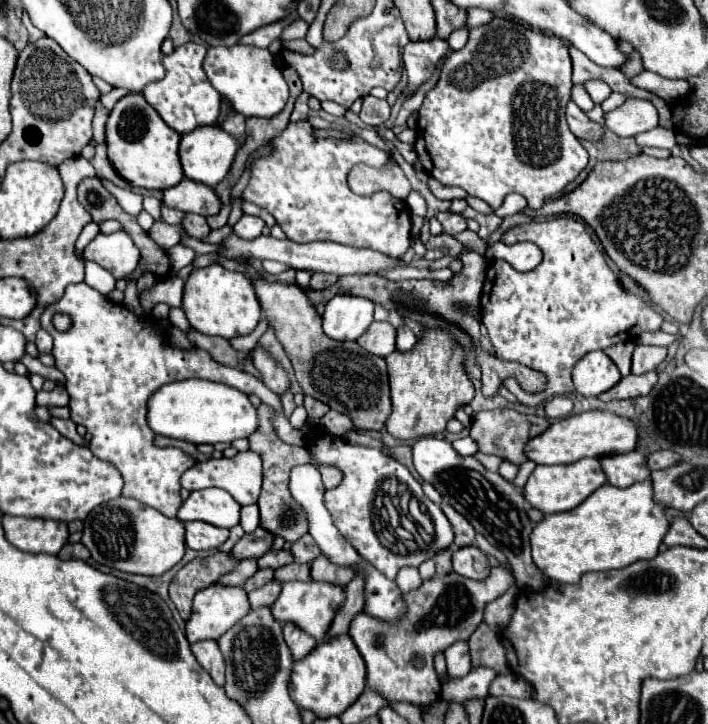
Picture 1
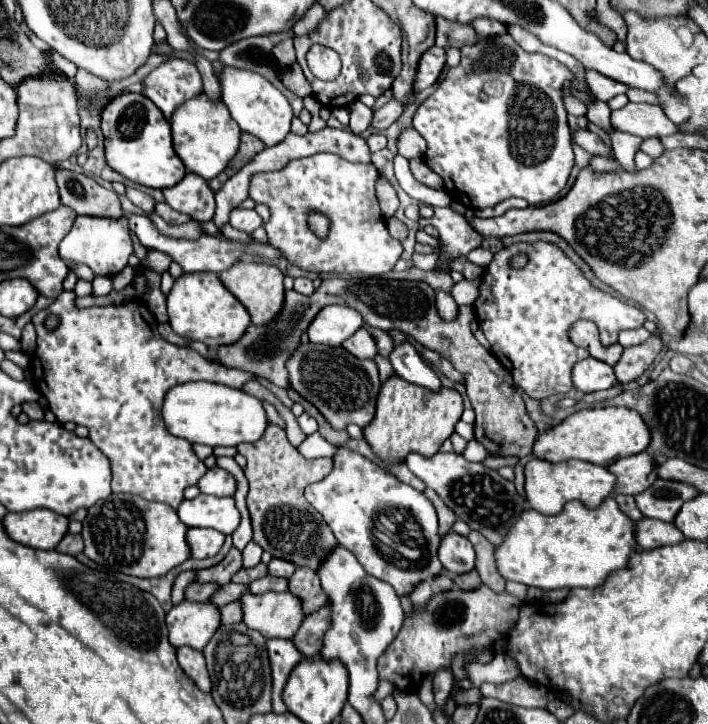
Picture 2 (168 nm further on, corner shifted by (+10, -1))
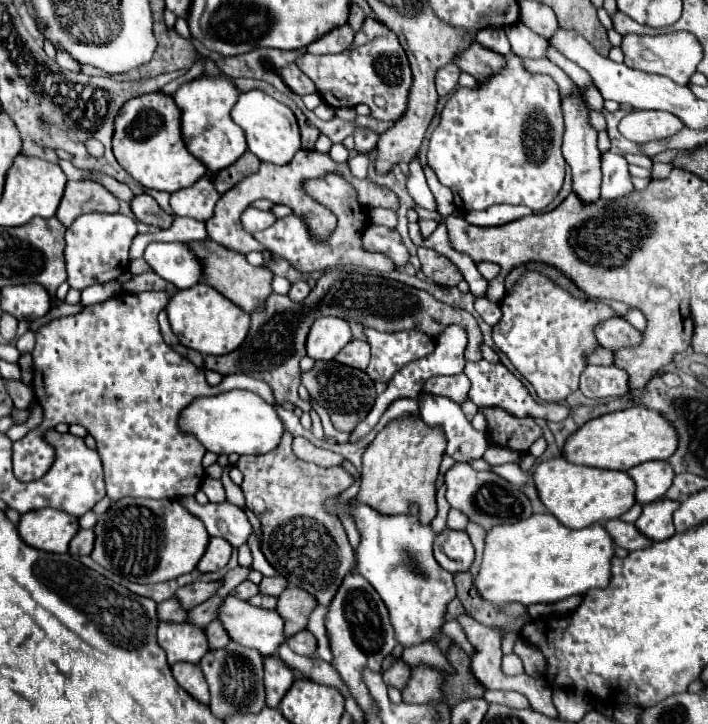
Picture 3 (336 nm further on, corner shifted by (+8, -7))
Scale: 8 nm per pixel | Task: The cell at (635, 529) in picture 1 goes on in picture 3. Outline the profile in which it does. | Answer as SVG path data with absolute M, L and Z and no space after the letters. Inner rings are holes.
M552 513L532 515L512 525L496 525L486 533L484 555L480 571L474 577L474 587L478 589L480 597L494 607L506 607L510 603L520 603L524 607L534 603L556 603L570 595L584 595L588 589L594 587L604 589L610 579L612 557L614 541L600 523L594 523L586 529L568 529Z

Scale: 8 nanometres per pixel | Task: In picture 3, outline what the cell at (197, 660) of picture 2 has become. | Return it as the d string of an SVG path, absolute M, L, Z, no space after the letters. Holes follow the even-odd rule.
M178 663L178 665L172 667L172 675L174 675L176 683L178 683L188 695L192 695L196 701L208 705L210 693L208 693L206 679L202 677L202 669L198 669L198 665Z

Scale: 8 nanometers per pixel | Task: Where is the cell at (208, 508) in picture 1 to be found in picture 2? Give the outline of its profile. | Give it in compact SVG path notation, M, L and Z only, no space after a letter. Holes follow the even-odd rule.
M200 493L196 499L182 501L178 517L188 527L210 527L224 535L232 533L240 523L240 513L232 497L212 497Z

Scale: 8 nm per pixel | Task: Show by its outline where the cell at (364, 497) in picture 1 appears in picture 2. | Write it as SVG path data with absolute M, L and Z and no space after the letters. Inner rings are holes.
M338 447L332 461L332 473L306 487L306 501L324 517L336 535L336 541L350 549L370 575L390 583L398 595L408 595L418 581L432 579L442 573L444 567L438 561L438 547L442 539L438 535L438 517L424 493L402 483L390 471L348 447ZM400 505L410 511L414 523L418 523L418 531L414 531L406 541L402 539L402 543L382 543L374 533L374 515Z

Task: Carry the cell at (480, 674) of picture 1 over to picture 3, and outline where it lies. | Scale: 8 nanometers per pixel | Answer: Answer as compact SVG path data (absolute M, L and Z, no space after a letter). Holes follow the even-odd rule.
M510 653L510 655L504 655L504 663L502 663L502 671L508 673L508 675L516 675L516 673L524 673L524 667L522 667L522 661L516 653Z

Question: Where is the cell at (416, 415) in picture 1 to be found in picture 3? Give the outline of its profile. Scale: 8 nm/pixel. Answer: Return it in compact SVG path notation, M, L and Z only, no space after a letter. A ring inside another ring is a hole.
M418 417L392 421L366 449L362 457L360 491L350 503L370 505L382 515L410 513L410 505L418 505L418 521L430 525L436 517L436 479L444 449L444 433L430 429Z

